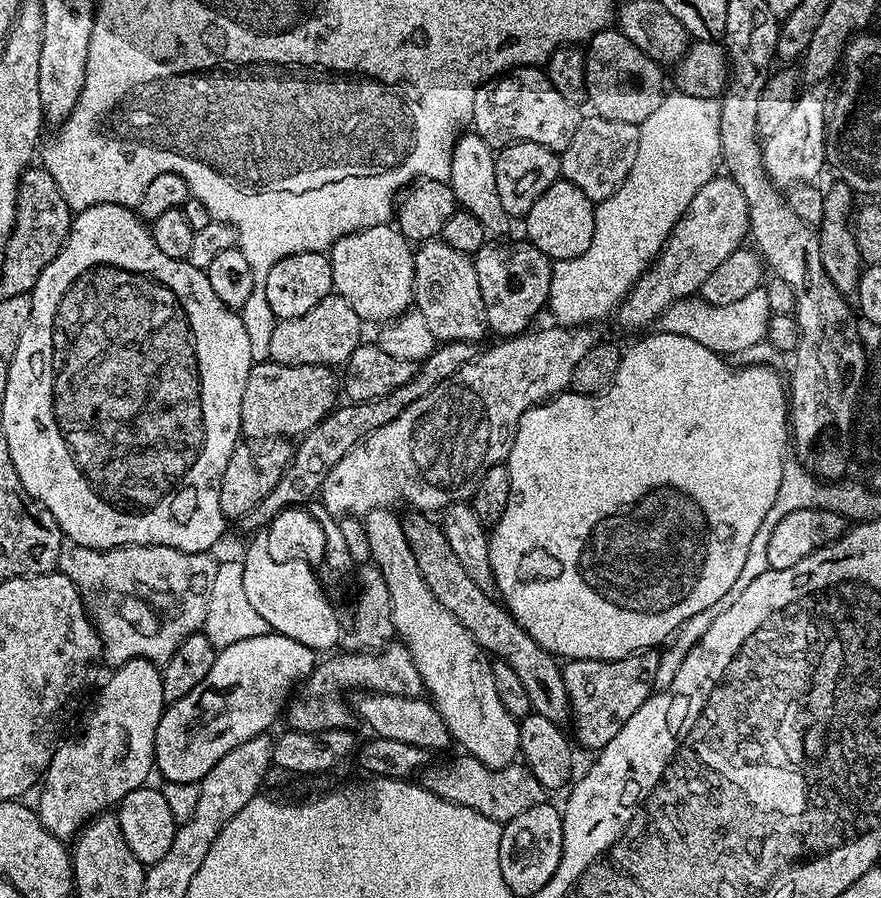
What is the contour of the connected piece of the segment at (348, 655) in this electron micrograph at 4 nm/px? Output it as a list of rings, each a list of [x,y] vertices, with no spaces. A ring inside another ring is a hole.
[[[389,642],[371,654],[347,650],[341,653],[341,656],[332,656],[329,660],[321,659],[315,670],[303,681],[299,691],[289,699],[286,705],[286,720],[288,716],[287,727],[291,731],[321,732],[324,728],[345,727],[346,700],[340,697],[340,688],[411,697],[419,697],[425,691],[422,678],[418,674],[418,666],[403,643]]]

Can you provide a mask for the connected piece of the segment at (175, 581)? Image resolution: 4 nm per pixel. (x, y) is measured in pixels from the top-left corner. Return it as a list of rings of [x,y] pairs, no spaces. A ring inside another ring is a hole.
[[[65,542],[60,547],[59,571],[66,574],[66,578],[70,578],[70,582],[74,582],[76,589],[80,591],[80,597],[84,599],[84,609],[88,611],[88,619],[96,626],[96,632],[100,636],[100,647],[102,656],[105,661],[108,660],[112,666],[119,666],[131,659],[146,659],[152,664],[162,666],[174,654],[174,650],[178,650],[178,646],[187,636],[192,636],[196,632],[201,631],[204,627],[204,619],[206,618],[207,602],[210,598],[211,587],[214,583],[216,567],[218,565],[215,555],[206,552],[183,552],[182,550],[174,550],[166,546],[154,546],[153,544],[137,544],[130,548],[87,548],[81,544],[73,544]],[[148,588],[156,588],[156,608],[152,604],[148,604]]]

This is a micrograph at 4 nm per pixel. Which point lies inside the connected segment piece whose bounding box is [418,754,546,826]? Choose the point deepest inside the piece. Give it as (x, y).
(501, 793)

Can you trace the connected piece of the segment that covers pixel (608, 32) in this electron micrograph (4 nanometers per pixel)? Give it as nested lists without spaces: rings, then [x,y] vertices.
[[[615,27],[604,28],[587,41],[584,61],[586,104],[592,107],[589,109],[595,115],[610,118],[614,122],[640,125],[650,118],[650,114],[654,114],[654,110],[658,110],[658,106],[662,106],[666,95],[665,69],[645,52],[638,50],[638,46],[634,46],[634,42],[630,42],[630,38],[626,38]]]

